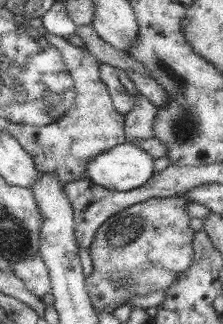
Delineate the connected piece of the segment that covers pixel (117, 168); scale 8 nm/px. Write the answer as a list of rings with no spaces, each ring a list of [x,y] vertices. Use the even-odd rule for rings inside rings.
[[[130,141],[96,155],[87,167],[92,183],[116,191],[132,191],[154,177],[155,157]]]

